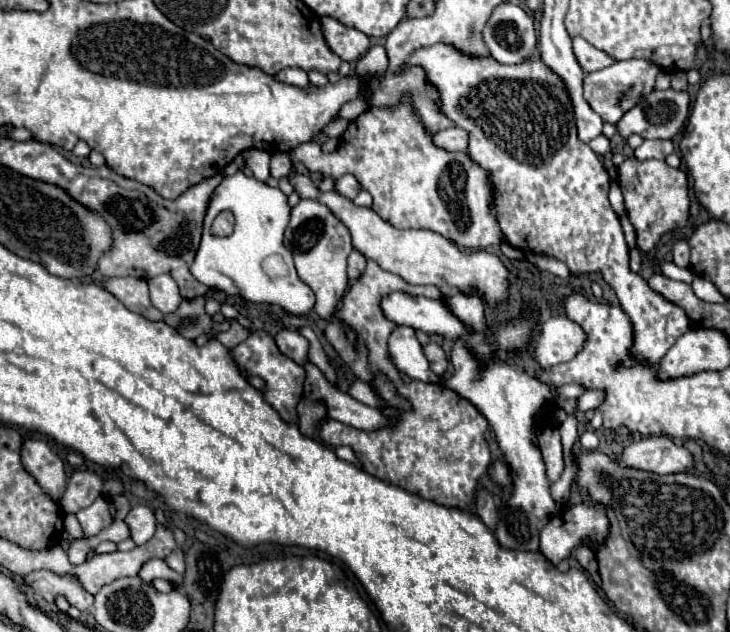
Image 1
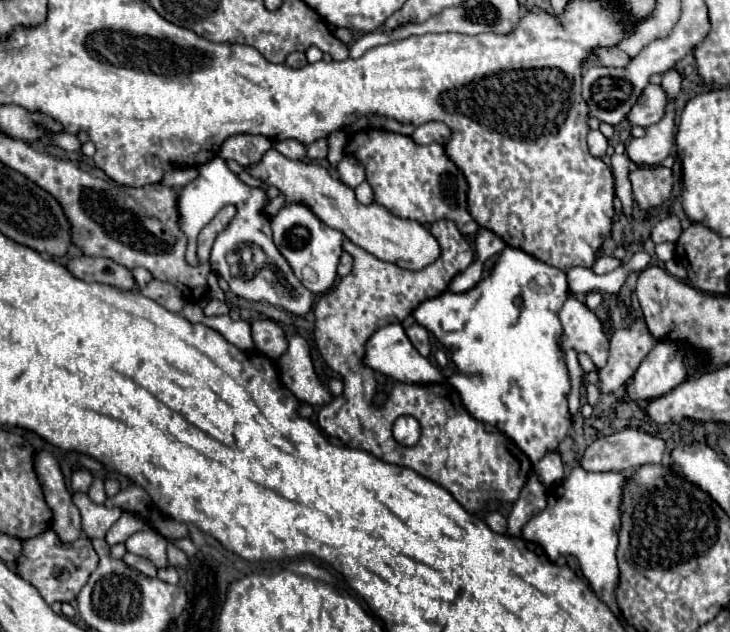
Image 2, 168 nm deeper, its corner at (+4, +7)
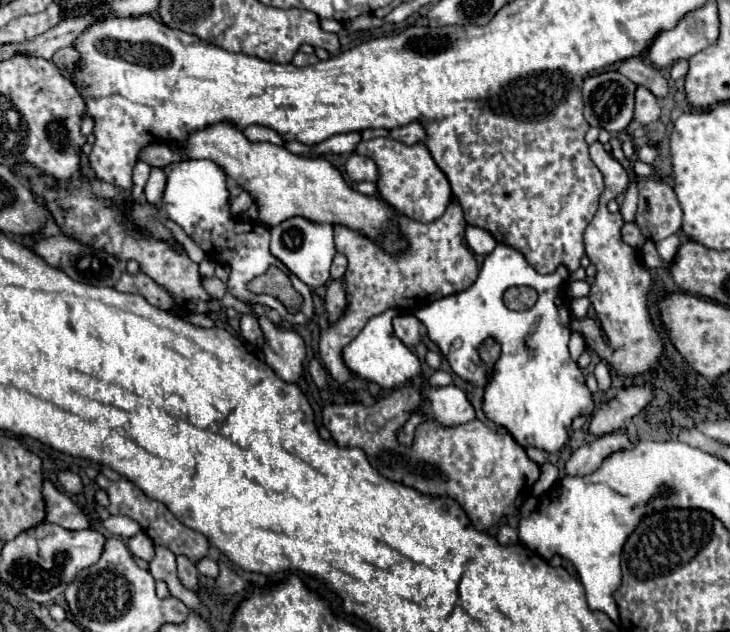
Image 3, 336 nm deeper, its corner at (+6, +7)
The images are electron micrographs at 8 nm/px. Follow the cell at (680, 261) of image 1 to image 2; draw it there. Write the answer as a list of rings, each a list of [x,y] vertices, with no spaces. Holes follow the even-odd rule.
[[[675,214],[659,220],[653,228],[651,228],[651,240],[655,244],[659,242],[677,242],[677,238],[681,236],[681,222]]]

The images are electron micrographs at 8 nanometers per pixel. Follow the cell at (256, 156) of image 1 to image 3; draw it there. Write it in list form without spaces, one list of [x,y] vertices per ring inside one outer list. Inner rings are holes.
[[[247,126],[243,130],[245,138],[251,140],[251,142],[269,142],[269,144],[277,144],[277,146],[283,146],[283,138],[271,130],[271,128],[265,128],[265,126]]]

